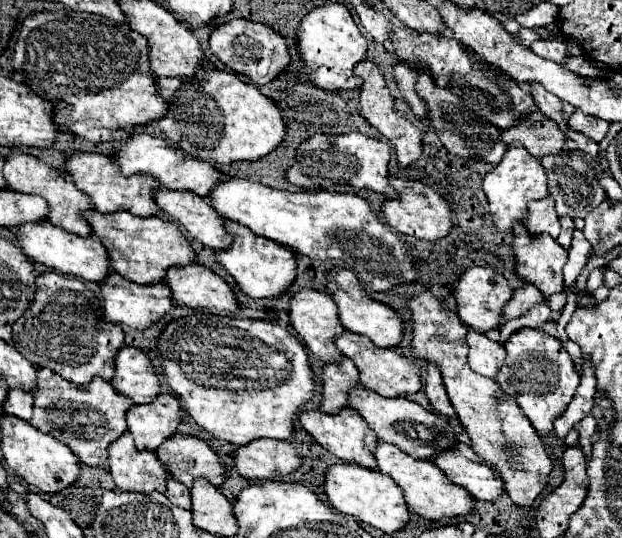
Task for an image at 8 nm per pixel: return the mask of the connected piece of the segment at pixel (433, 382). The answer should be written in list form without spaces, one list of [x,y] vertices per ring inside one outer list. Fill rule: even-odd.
[[[427,363],[427,383],[425,383],[425,393],[431,401],[431,405],[435,407],[435,411],[451,421],[457,419],[457,413],[453,411],[453,405],[447,397],[447,391],[445,391],[445,385],[443,385],[443,377],[441,377],[441,371],[435,363]]]

